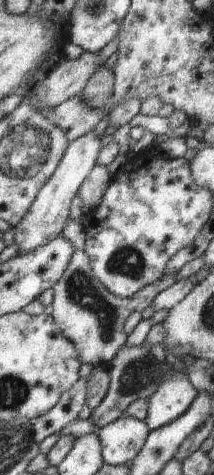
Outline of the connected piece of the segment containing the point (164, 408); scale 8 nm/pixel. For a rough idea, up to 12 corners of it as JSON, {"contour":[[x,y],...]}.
{"contour":[[183,373],[163,377],[146,399],[154,430],[189,409],[197,391]]}

